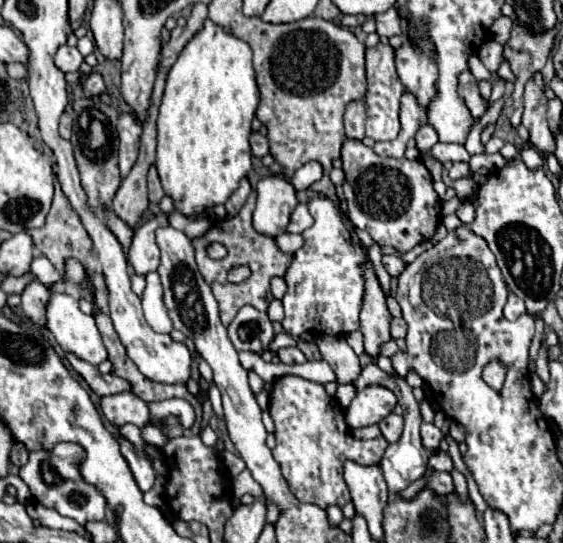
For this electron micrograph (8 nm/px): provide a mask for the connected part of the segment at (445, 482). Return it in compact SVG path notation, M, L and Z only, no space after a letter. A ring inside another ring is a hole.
M433 472L427 488L439 492L441 496L449 496L455 492L455 486L453 486L453 478L449 472Z

